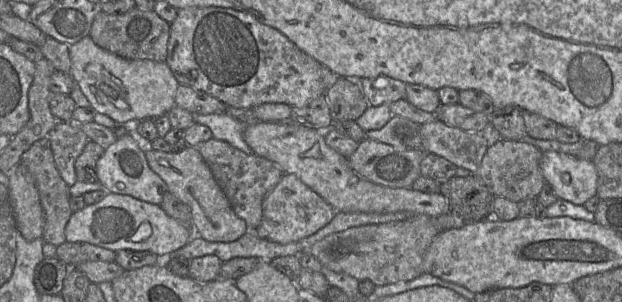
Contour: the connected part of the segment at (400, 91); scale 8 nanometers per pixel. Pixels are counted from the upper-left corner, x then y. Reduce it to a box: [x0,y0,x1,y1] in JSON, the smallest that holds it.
[359,75,406,106]

